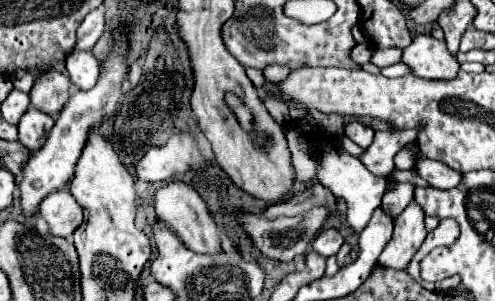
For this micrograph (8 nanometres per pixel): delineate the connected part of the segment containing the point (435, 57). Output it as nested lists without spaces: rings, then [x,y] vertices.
[[[431,35],[415,37],[413,43],[403,51],[401,61],[415,77],[421,79],[449,81],[459,71],[459,63],[453,55],[449,55],[447,45]]]

